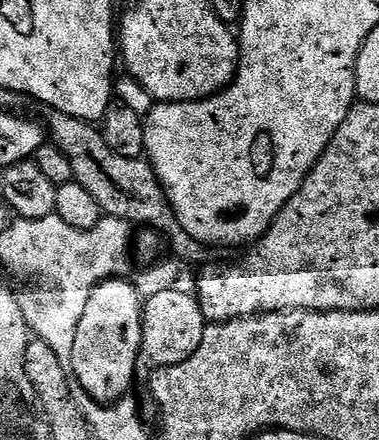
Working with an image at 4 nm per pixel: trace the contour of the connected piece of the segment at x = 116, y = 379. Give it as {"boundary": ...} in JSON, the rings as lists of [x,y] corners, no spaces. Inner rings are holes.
{"boundary":[[[125,277],[108,278],[95,285],[88,304],[84,304],[84,312],[77,315],[68,366],[81,393],[93,402],[113,404],[131,393],[130,384],[136,380],[134,368],[140,352],[143,301],[133,281]]]}

